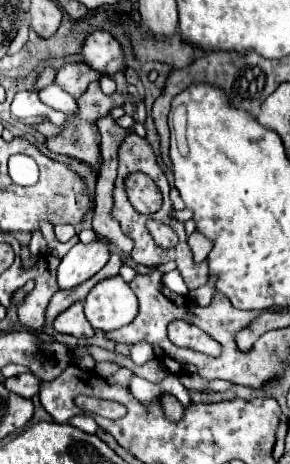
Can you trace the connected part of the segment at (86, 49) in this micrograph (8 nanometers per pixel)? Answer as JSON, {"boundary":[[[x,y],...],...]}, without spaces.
{"boundary":[[[104,30],[92,32],[92,36],[82,46],[82,56],[90,62],[90,68],[114,76],[118,70],[124,70],[124,58],[120,44],[112,34]]]}

